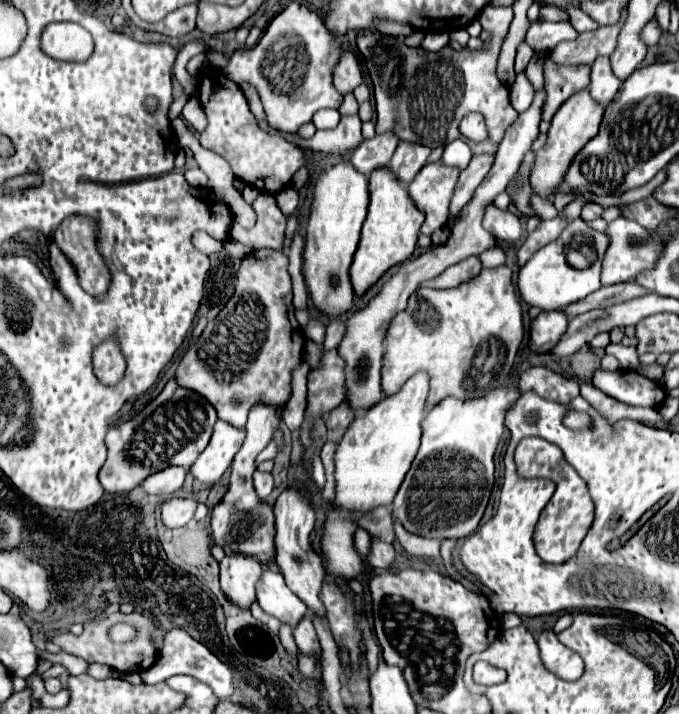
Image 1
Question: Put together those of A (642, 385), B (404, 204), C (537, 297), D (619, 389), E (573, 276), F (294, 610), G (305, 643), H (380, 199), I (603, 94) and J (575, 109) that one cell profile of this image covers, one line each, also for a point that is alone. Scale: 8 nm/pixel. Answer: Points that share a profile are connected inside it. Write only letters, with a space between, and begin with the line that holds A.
A D
B H
C E
F
G
I
J

